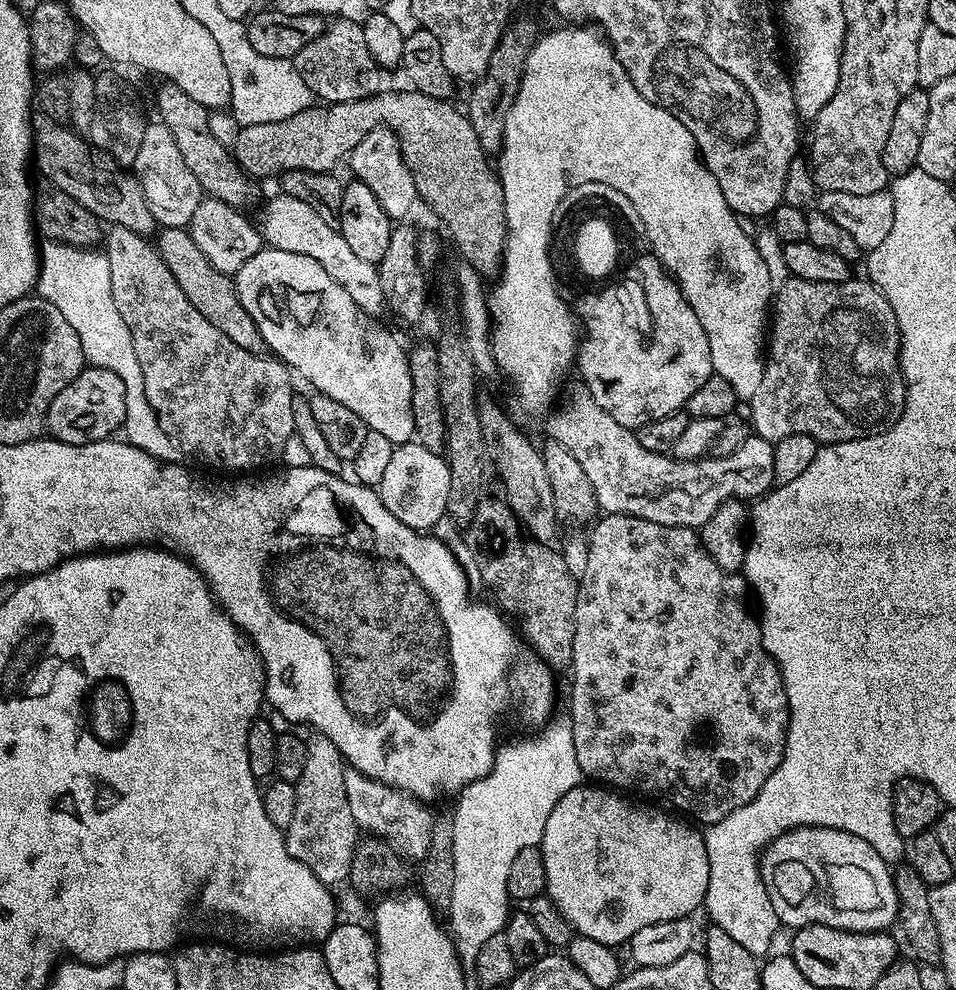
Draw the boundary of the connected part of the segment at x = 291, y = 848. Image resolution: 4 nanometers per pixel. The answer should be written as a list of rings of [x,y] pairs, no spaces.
[[[313,731],[307,737],[308,753],[302,778],[298,778],[294,798],[294,818],[284,832],[286,850],[314,878],[335,886],[349,879],[351,863],[358,841],[358,829],[354,814],[350,814],[350,802],[346,802],[346,761],[343,754],[321,732]]]

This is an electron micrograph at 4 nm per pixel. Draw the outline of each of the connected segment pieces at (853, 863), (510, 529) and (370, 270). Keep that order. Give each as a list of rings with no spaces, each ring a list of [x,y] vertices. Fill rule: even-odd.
[[[790,828],[772,840],[760,858],[760,877],[768,891],[774,914],[786,929],[811,924],[830,926],[847,932],[882,932],[897,923],[899,896],[895,890],[893,869],[870,842],[837,828]]]
[[[482,499],[472,520],[466,524],[472,564],[481,582],[496,595],[499,611],[520,623],[523,639],[536,647],[539,659],[567,669],[574,646],[577,577],[572,577],[557,549],[542,546],[526,535],[519,518],[512,512],[511,503],[501,500]]]
[[[283,194],[276,197],[268,204],[264,212],[262,223],[262,236],[267,247],[278,250],[290,250],[294,254],[306,254],[306,258],[314,258],[350,298],[363,310],[373,314],[380,314],[386,308],[384,290],[380,285],[380,269],[375,264],[358,258],[358,254],[350,251],[346,238],[342,238],[339,227],[322,222],[318,214],[306,202],[298,202],[298,198],[290,198]]]

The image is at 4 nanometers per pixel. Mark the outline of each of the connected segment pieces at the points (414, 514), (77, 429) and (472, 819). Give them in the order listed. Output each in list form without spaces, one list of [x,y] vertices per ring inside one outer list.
[[[409,442],[393,447],[390,454],[390,462],[386,465],[386,475],[378,486],[380,501],[406,526],[417,530],[432,530],[432,527],[446,516],[448,511],[448,499],[450,498],[450,470],[445,457],[439,452],[426,450],[426,446]]]
[[[85,366],[78,378],[74,378],[74,382],[70,382],[70,386],[63,388],[50,402],[46,428],[53,440],[61,440],[64,444],[90,444],[115,437],[123,429],[125,418],[126,389],[122,386],[122,378],[118,378],[114,370]]]
[[[567,723],[556,724],[541,740],[532,740],[529,744],[516,744],[513,748],[497,751],[496,760],[492,764],[492,769],[481,778],[467,784],[463,791],[458,794],[460,800],[456,804],[456,812],[451,813],[454,822],[454,890],[452,891],[452,907],[450,915],[452,915],[452,928],[450,924],[450,934],[456,941],[456,953],[460,959],[460,965],[465,974],[472,974],[475,970],[475,962],[478,954],[481,953],[482,946],[485,945],[494,935],[503,933],[509,919],[508,904],[510,905],[510,897],[508,895],[508,879],[510,878],[510,866],[514,866],[514,858],[518,858],[518,854],[522,854],[522,850],[527,848],[535,848],[539,845],[540,840],[544,836],[546,830],[546,822],[550,819],[550,810],[554,810],[554,806],[558,806],[558,802],[562,802],[562,798],[566,794],[570,794],[570,790],[581,787],[582,773],[578,766],[578,754],[574,754],[574,738],[572,737],[571,727]]]

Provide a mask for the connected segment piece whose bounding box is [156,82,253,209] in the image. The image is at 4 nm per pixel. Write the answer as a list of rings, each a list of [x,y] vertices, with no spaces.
[[[167,82],[161,85],[160,93],[156,96],[156,108],[160,111],[159,123],[174,134],[174,142],[178,142],[178,150],[182,150],[182,159],[186,166],[190,166],[190,174],[198,178],[201,193],[207,194],[211,199],[231,204],[233,208],[243,209],[244,204],[252,200],[253,181],[244,167],[234,159],[231,147],[218,142],[218,138],[210,134],[209,109],[204,108],[202,102],[194,102],[194,98],[190,98],[190,94],[186,94],[186,90],[178,85]]]

